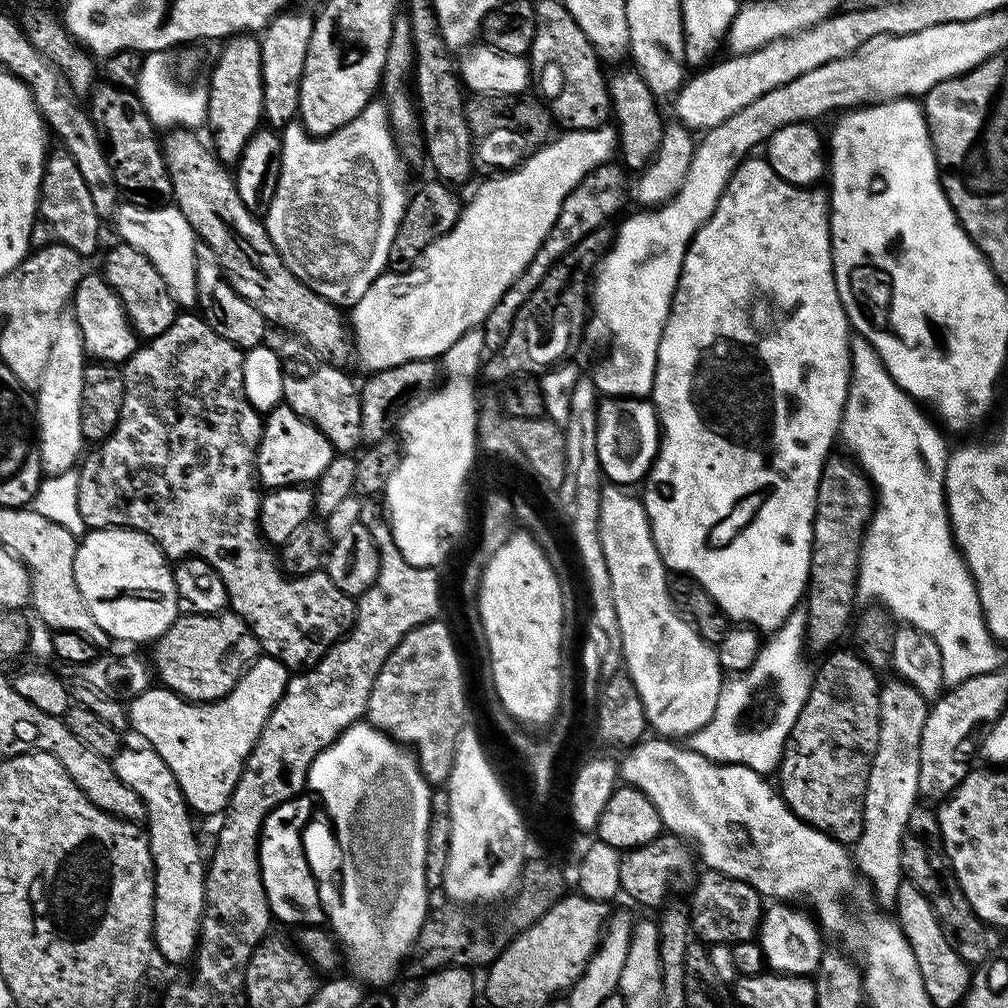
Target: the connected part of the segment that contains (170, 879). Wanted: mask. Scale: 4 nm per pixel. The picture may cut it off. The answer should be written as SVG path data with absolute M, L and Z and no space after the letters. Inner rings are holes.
M147 746L140 748L121 747L117 756L111 757L114 774L126 782L138 793L138 798L146 806L146 831L148 845L152 855L150 880L150 915L152 918L152 938L154 948L172 964L184 964L196 955L196 945L200 942L200 923L204 917L204 878L206 875L206 856L200 853L200 844L196 841L196 828L192 825L194 819L188 804L184 801L182 790L166 762L154 749Z

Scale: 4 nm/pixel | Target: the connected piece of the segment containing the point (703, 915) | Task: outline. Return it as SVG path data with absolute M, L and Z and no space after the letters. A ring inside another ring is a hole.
M705 869L703 873L697 877L692 898L688 901L693 935L706 944L729 946L753 939L763 916L764 900L760 893L752 885L718 871Z

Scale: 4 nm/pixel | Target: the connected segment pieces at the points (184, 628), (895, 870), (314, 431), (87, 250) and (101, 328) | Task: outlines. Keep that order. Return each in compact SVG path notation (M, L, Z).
M225 610L223 612L215 612L213 616L210 614L180 614L177 615L176 621L173 622L166 629L163 634L151 645L152 656L150 655L150 663L154 669L155 675L158 677L159 683L163 687L169 688L172 692L177 692L179 696L183 696L184 699L193 702L211 702L213 700L220 700L230 689L240 681L240 677L244 675L244 672L250 667L253 662L256 661L256 657L261 655L260 651L260 640L254 633L252 628L247 624L243 618L238 615L237 612L231 610Z
M891 678L879 689L880 734L872 765L868 768L868 785L864 791L862 834L854 841L857 873L870 885L875 899L895 905L902 883L902 838L908 829L910 814L918 807L918 750L922 746L922 726L926 726L929 701L905 680Z
M281 406L267 413L260 449L256 452L258 480L265 489L285 488L295 484L311 485L330 466L334 449L327 437L294 409Z
M65 150L53 151L46 161L38 220L38 236L39 239L41 236L41 241L61 244L76 251L81 258L94 255L100 244L102 215L95 209L86 179L75 164L75 158Z
M84 274L72 295L72 306L80 322L79 335L84 342L85 353L91 359L107 364L122 364L136 352L140 346L138 334L131 326L113 286L107 279Z

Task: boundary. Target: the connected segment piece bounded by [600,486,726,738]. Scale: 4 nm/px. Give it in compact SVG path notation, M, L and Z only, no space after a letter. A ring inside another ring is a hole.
M604 486L600 492L600 538L620 630L623 667L642 698L649 729L664 738L691 737L693 732L702 730L702 726L714 718L720 689L724 686L726 676L719 664L717 649L676 613L670 584L668 588L670 572L664 567L664 560L652 541L652 527L643 503L620 486Z

